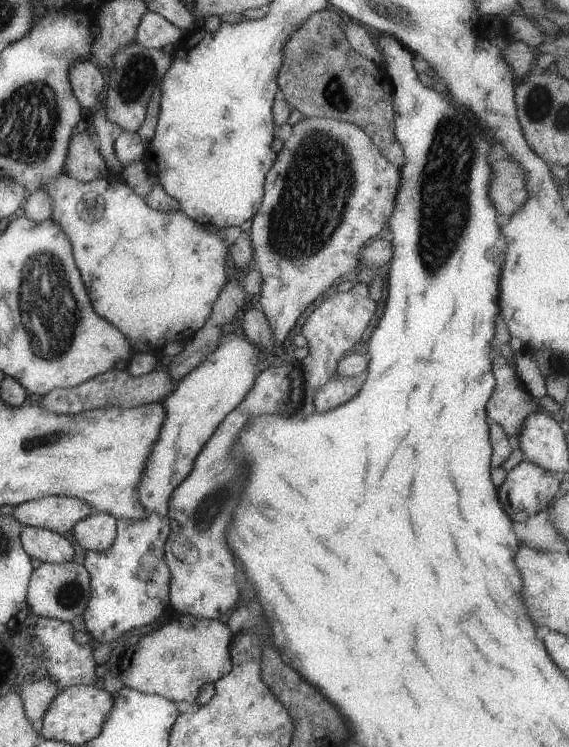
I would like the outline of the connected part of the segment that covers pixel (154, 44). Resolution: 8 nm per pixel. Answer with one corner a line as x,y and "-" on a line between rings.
145,11
139,19
139,24
134,34
134,41
147,48
162,48
165,44
177,44
185,31
173,26
160,14

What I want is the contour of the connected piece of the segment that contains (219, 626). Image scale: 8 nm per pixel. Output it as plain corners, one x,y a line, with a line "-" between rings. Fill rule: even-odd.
174,615
169,622
145,634
134,644
127,644
118,665
118,677
125,687
157,695
175,702
195,703
202,685
214,683
229,672
229,643
232,634
219,619
198,619

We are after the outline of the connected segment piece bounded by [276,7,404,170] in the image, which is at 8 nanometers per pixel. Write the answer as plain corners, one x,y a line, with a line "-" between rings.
323,7
321,10
313,11
296,29
293,29
281,47
282,63
276,78
278,89
281,90
288,105
304,117
335,119
359,127
382,156
399,170
404,163
404,154
394,135
391,81
379,64
371,62
353,50
344,35
343,26
337,12

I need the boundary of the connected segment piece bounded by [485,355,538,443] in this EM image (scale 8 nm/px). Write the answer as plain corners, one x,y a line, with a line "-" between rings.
501,355
492,360
495,386
485,403
487,419
498,424
515,443
524,418
537,411
535,399
524,389
516,375
514,365

